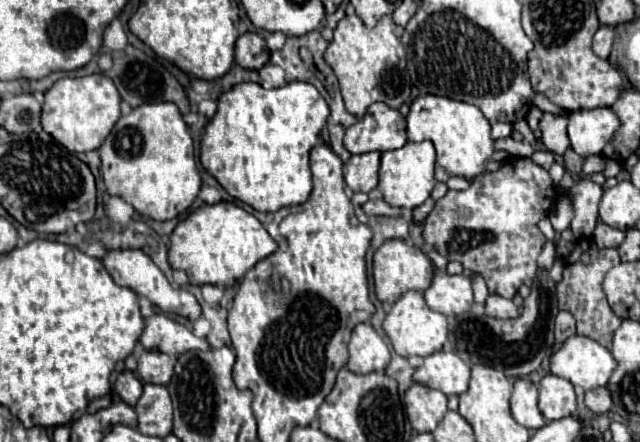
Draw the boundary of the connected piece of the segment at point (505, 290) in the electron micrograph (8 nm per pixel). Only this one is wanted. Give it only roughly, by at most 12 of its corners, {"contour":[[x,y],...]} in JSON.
{"contour":[[531,158],[449,190],[423,240],[511,300],[557,190]]}

